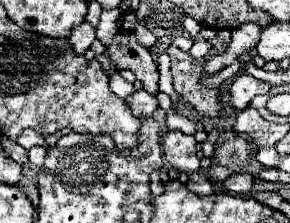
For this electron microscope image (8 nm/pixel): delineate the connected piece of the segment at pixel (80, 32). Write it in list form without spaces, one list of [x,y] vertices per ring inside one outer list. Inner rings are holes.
[[[83,22],[77,28],[73,28],[69,38],[71,38],[71,44],[73,44],[75,52],[83,54],[91,46],[91,42],[95,40],[95,28],[89,22]]]

